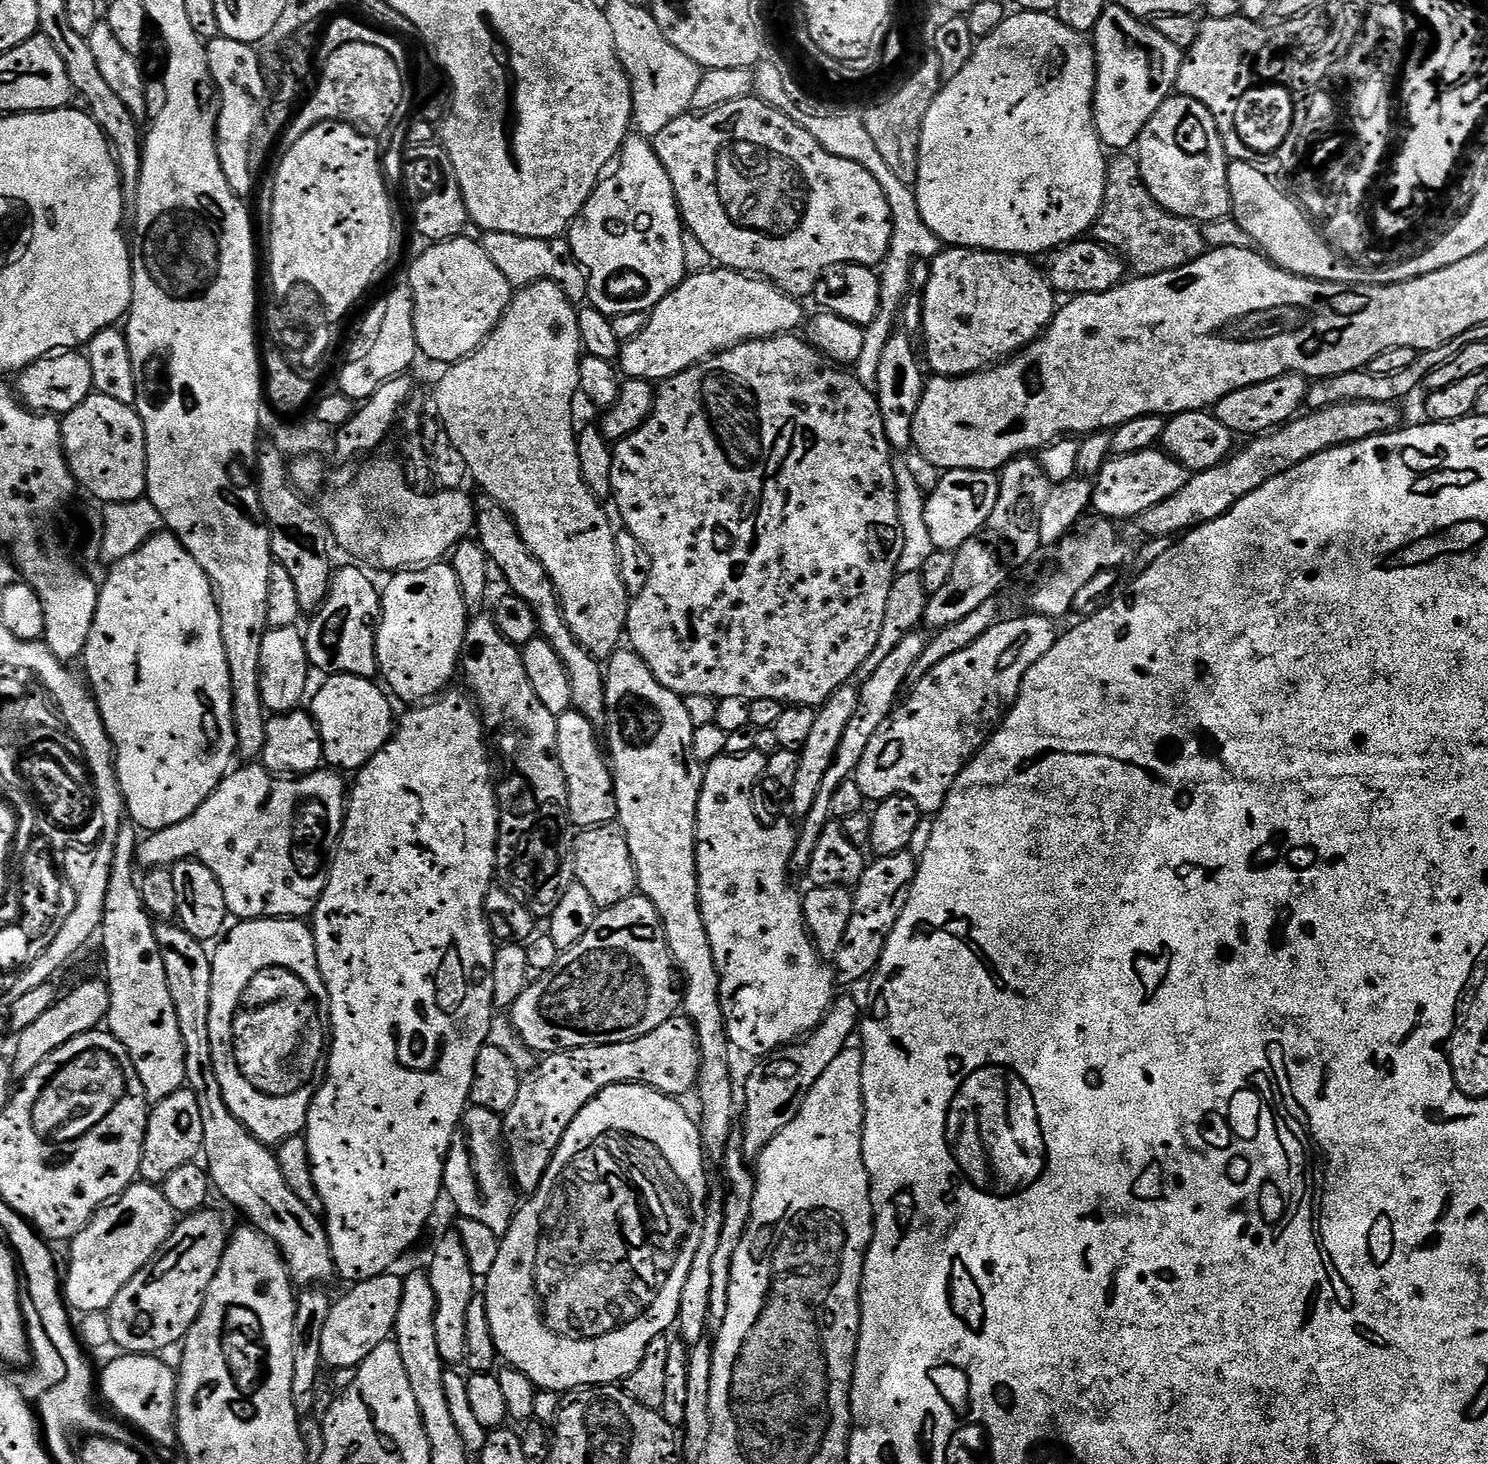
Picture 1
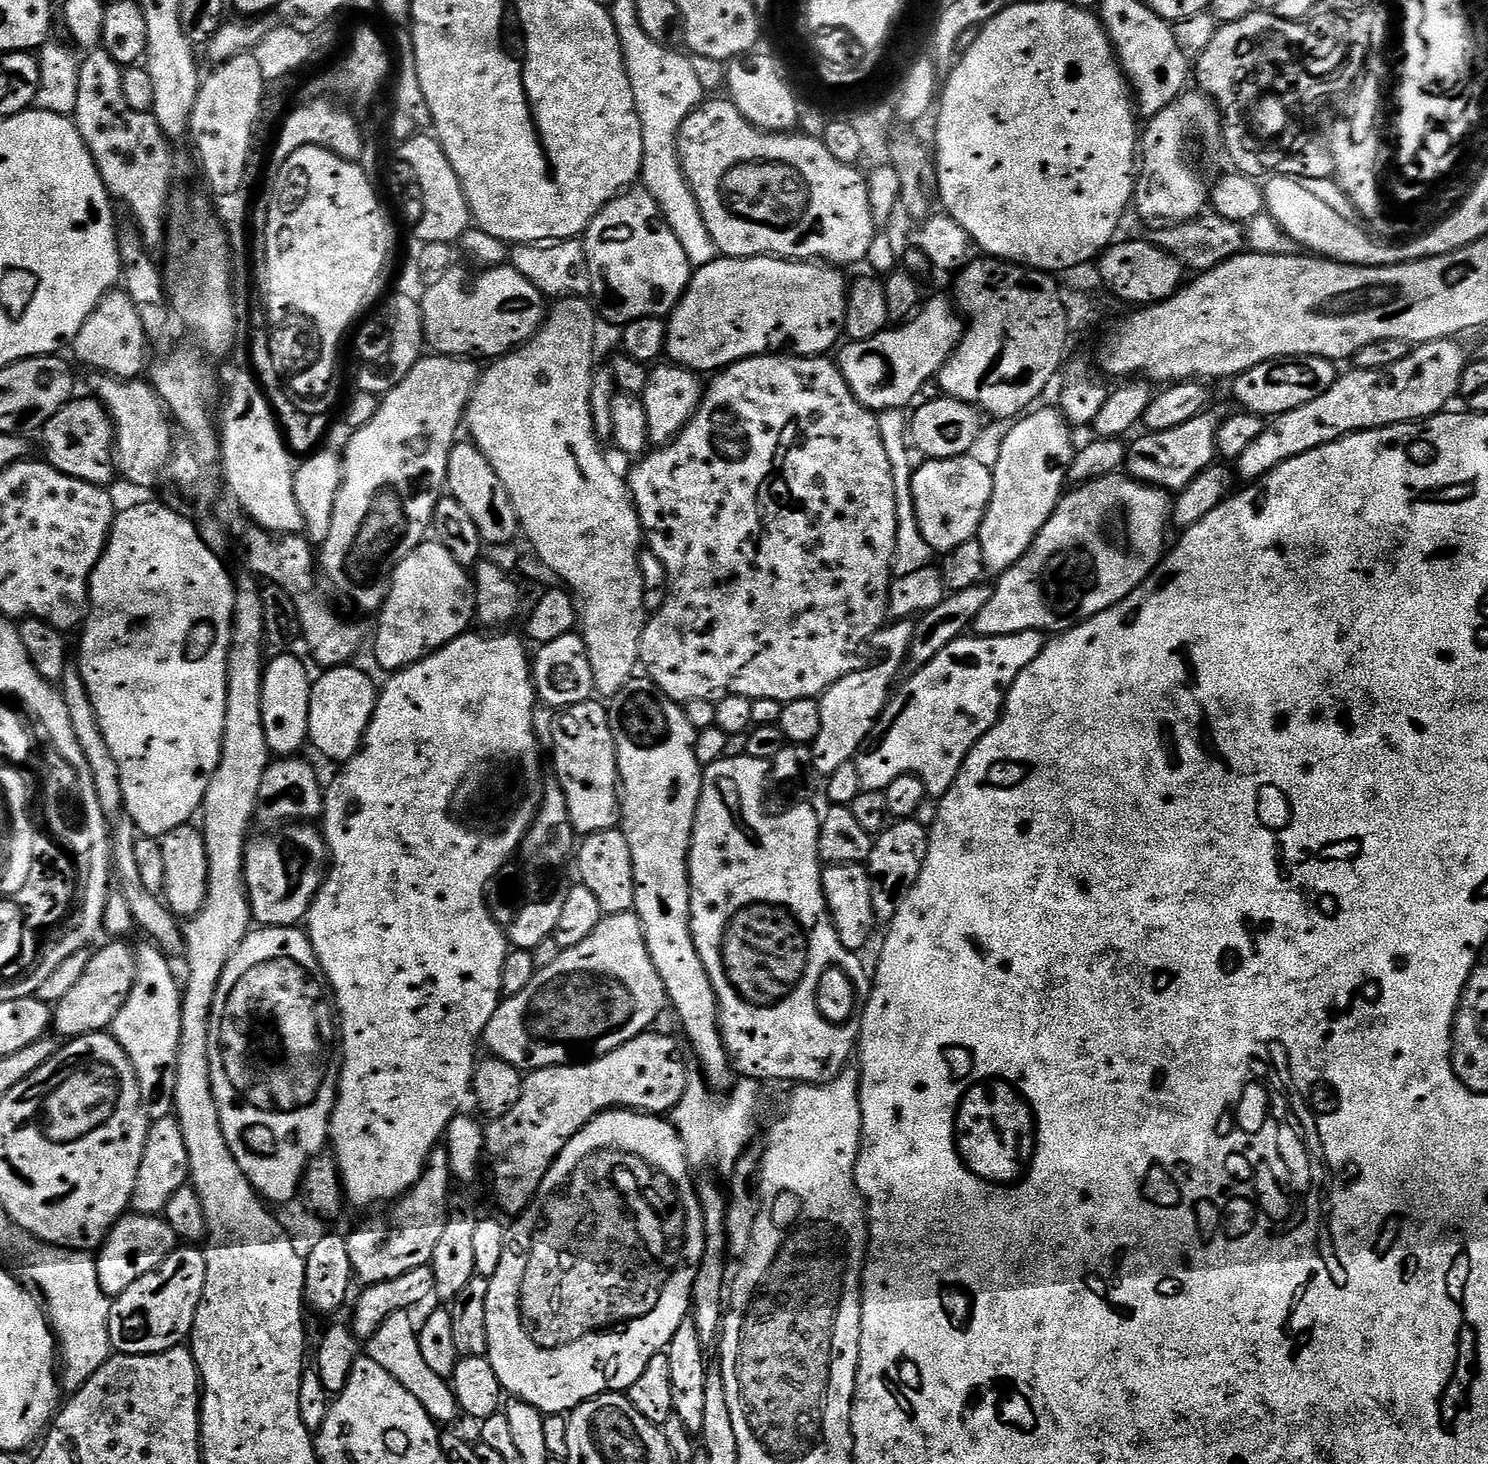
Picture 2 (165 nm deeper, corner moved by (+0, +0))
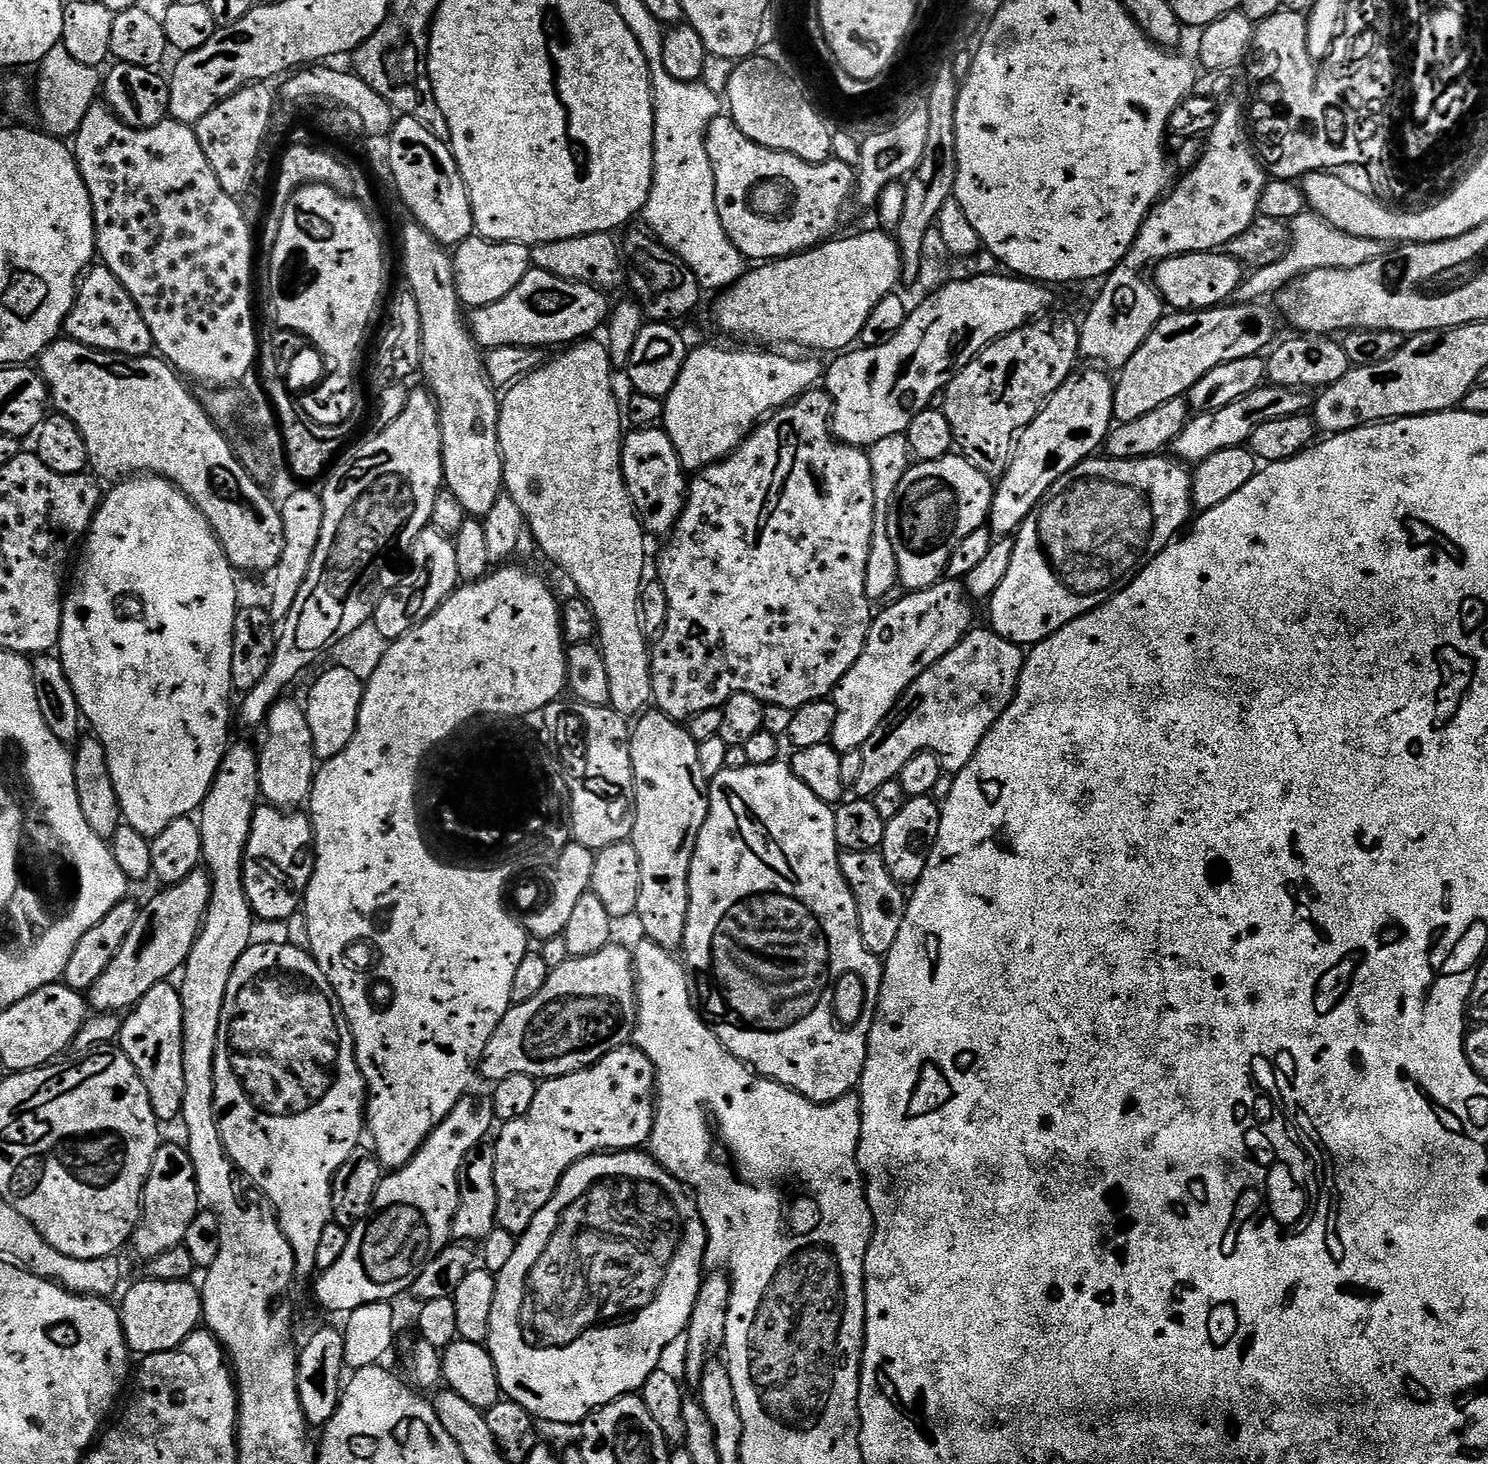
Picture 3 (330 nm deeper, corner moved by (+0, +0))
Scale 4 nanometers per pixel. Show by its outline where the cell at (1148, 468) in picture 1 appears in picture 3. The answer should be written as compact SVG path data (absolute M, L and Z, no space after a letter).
M1268 382L1263 386L1255 388L1250 394L1246 394L1241 400L1230 402L1230 406L1222 406L1222 410L1213 412L1202 412L1193 415L1188 425L1182 430L1176 441L1170 448L1175 459L1188 466L1202 463L1210 454L1218 454L1218 450L1227 448L1239 448L1247 445L1252 439L1254 430L1262 426L1262 422L1270 422L1274 418L1286 418L1287 416L1298 416L1309 407L1310 396L1304 390L1295 388L1279 388L1277 384Z

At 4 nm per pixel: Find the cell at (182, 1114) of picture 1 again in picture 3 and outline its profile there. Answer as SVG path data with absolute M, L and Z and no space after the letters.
M161 1143L154 1154L150 1174L144 1183L144 1198L140 1205L140 1220L136 1223L130 1248L133 1248L144 1262L153 1260L170 1248L179 1248L186 1238L186 1229L197 1223L202 1201L196 1185L194 1162L183 1143Z

